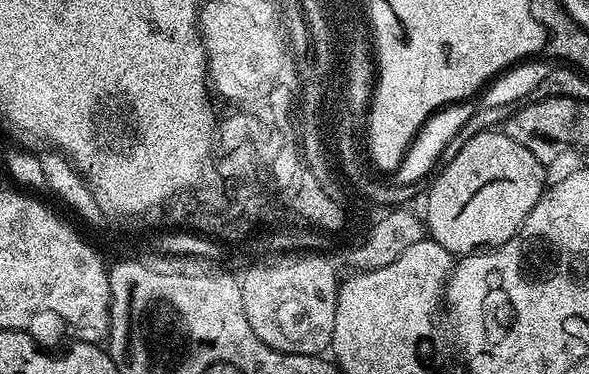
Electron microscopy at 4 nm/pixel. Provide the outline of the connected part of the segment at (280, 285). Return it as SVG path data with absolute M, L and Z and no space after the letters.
M299 254L289 261L257 262L240 275L245 318L253 332L275 351L320 355L331 345L339 275L327 259L311 255L315 254Z

